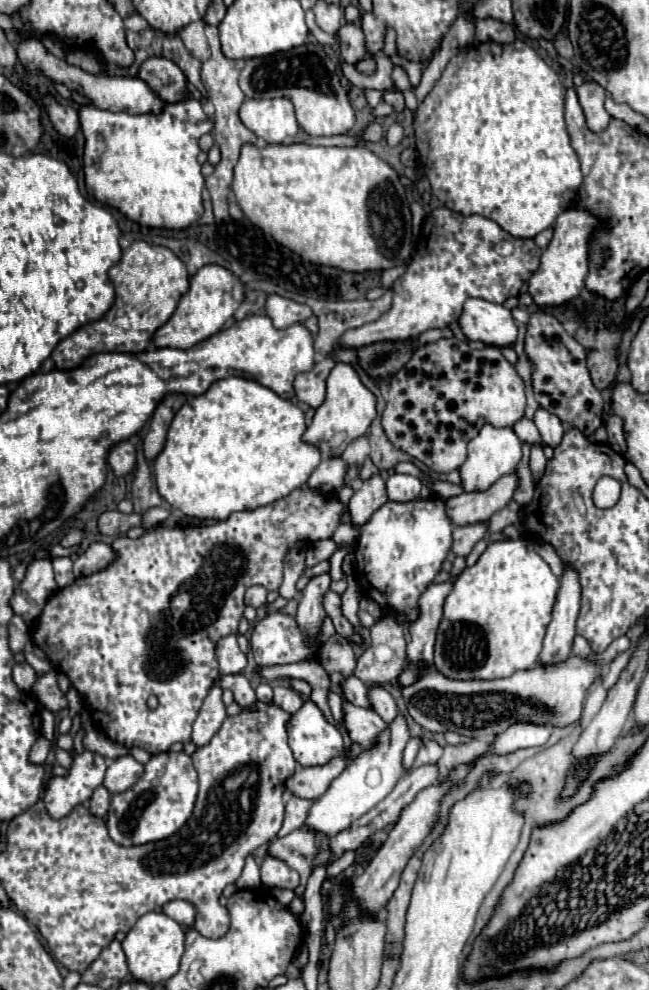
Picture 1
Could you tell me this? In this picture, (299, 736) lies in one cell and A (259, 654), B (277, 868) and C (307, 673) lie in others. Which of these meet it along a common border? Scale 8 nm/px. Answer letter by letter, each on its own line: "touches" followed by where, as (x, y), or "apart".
A: apart
B: apart
C: touches (322, 712)

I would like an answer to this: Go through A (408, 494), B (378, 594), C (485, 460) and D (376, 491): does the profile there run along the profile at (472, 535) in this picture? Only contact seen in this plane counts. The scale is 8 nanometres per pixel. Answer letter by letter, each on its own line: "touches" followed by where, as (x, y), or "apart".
A: apart
B: touches (451, 540)
C: apart
D: apart

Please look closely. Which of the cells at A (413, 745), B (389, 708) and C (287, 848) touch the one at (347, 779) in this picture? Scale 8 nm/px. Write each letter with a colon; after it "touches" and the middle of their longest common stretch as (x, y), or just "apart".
A: touches (403, 755)
B: touches (393, 717)
C: touches (310, 830)

